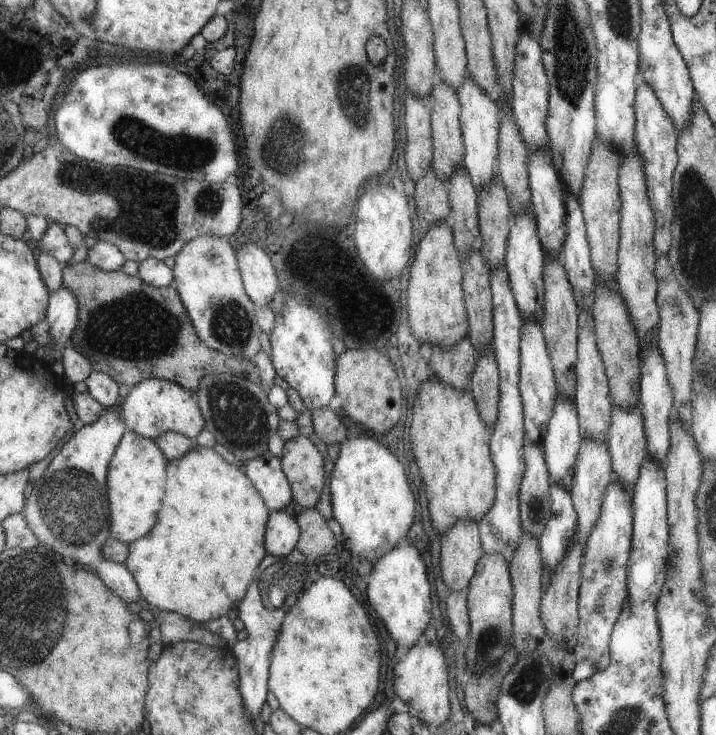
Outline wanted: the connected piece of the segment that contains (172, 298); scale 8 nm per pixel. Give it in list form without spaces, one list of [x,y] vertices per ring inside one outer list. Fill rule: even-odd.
[[[85,260],[63,264],[62,286],[70,289],[78,301],[78,323],[70,336],[70,346],[89,361],[92,371],[107,373],[124,391],[143,379],[165,379],[194,394],[204,374],[235,375],[253,368],[251,360],[228,357],[207,348],[197,336],[181,299],[172,287],[152,287],[136,275],[127,275],[121,270],[102,271]]]

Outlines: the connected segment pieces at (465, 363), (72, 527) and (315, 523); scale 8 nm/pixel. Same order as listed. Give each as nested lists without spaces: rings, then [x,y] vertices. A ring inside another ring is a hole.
[[[467,337],[460,339],[453,347],[431,346],[428,358],[429,370],[434,377],[459,390],[465,390],[470,382],[477,356]]]
[[[103,407],[98,417],[88,425],[78,425],[71,437],[63,443],[62,448],[53,456],[43,473],[31,486],[31,492],[22,506],[22,514],[31,532],[43,542],[47,549],[51,549],[63,558],[69,558],[82,568],[94,568],[95,574],[106,584],[107,588],[115,591],[117,596],[127,602],[136,602],[140,596],[138,585],[129,569],[102,557],[102,544],[110,534],[110,509],[106,474],[109,470],[110,458],[114,454],[118,443],[127,431],[127,424],[118,407]]]
[[[299,509],[295,520],[302,529],[298,536],[296,549],[303,556],[316,558],[333,549],[333,544],[336,544],[333,542],[333,534],[317,509]]]

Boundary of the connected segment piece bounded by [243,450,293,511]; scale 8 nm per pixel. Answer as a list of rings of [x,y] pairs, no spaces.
[[[267,450],[246,462],[243,467],[267,508],[281,511],[293,506],[293,493],[282,471],[280,458],[275,458]]]

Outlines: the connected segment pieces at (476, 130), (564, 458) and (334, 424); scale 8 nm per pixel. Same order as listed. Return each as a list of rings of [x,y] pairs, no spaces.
[[[466,76],[462,86],[456,90],[458,103],[461,108],[461,129],[462,141],[465,145],[465,154],[462,164],[466,173],[470,176],[470,181],[476,191],[481,191],[490,186],[493,179],[493,162],[498,158],[497,138],[499,138],[499,111],[495,106],[496,102],[491,102],[487,94],[478,85]]]
[[[562,393],[556,397],[554,412],[548,420],[546,436],[541,442],[551,483],[567,491],[572,487],[574,466],[581,444],[578,413],[572,399]]]
[[[328,407],[311,409],[313,433],[325,444],[345,440],[349,435],[344,425],[345,416],[339,411],[331,411]]]

